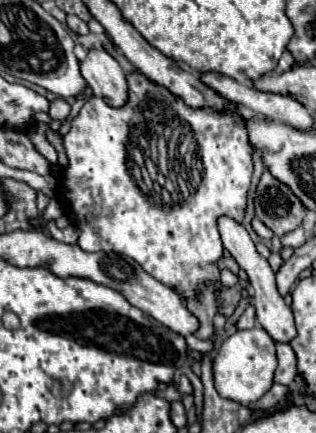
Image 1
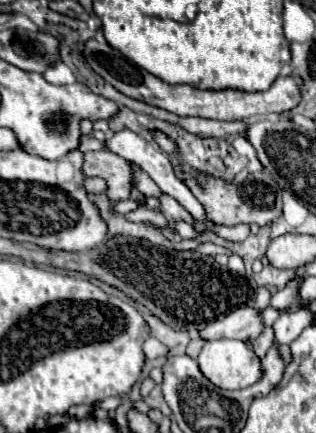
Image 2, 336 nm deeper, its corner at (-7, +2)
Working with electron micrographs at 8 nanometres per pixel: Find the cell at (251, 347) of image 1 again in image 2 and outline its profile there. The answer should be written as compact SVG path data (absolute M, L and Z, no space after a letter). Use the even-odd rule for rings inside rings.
M210 340L204 344L198 364L202 374L218 388L248 388L264 376L262 360L242 340Z

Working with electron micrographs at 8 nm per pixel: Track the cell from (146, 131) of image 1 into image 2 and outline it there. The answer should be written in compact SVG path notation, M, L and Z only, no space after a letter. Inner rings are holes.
M160 194L158 196L158 202L160 202L160 212L166 216L166 220L168 220L168 228L172 230L172 232L176 232L176 222L178 220L184 220L184 222L188 222L188 224L194 224L196 222L196 218L176 200L176 198L172 198L172 196L168 196L168 194Z

